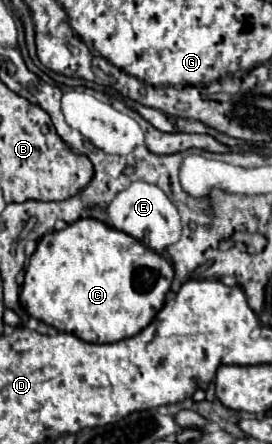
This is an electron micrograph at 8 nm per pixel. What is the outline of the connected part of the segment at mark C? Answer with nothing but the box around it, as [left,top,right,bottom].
[21,219,173,343]

